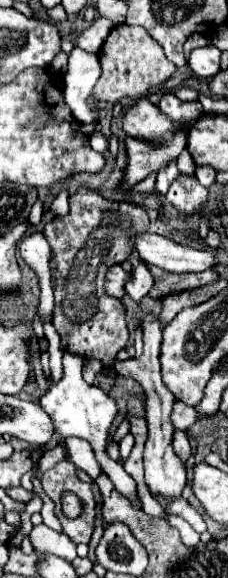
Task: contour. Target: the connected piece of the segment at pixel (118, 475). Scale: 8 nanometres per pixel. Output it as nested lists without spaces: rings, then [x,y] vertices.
[[[66,353],[64,355],[64,377],[52,385],[42,397],[40,397],[40,405],[42,409],[52,417],[52,423],[56,427],[56,435],[54,435],[54,441],[50,443],[50,447],[56,447],[60,443],[60,439],[66,439],[66,437],[80,437],[80,439],[86,439],[92,449],[94,449],[94,455],[96,455],[96,461],[102,469],[102,473],[106,473],[110,477],[110,481],[114,483],[116,491],[120,495],[124,495],[132,505],[134,509],[142,509],[142,501],[138,497],[138,491],[136,491],[136,481],[122,469],[122,465],[118,461],[112,461],[108,455],[106,455],[106,441],[108,441],[108,431],[110,431],[110,425],[118,413],[118,405],[116,401],[104,393],[100,387],[96,385],[88,385],[84,379],[82,379],[82,363],[84,359],[78,357],[78,355],[72,355],[72,353]]]

